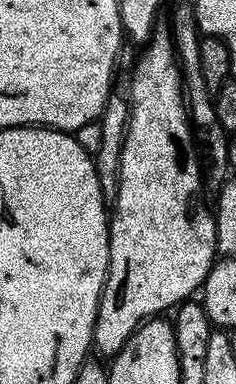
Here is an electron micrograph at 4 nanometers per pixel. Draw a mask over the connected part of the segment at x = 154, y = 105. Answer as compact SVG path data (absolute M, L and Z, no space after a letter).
M170 41L163 42L159 50L155 50L139 66L139 71L135 74L135 79L131 82L131 94L129 93L129 117L127 119L127 129L123 140L123 149L119 152L119 192L113 198L113 217L109 222L111 232L111 259L107 265L107 279L103 285L103 295L99 297L99 315L95 317L95 332L93 335L94 345L99 346L99 350L108 356L119 353L119 349L130 340L131 334L138 326L142 326L145 320L150 320L162 315L163 310L178 307L188 301L191 294L200 289L203 281L210 276L211 268L217 261L217 251L215 249L215 215L210 209L207 210L199 203L199 198L195 193L199 190L199 162L195 159L195 142L191 139L193 134L193 123L189 117L189 106L179 95L179 74L171 67L173 62L173 46Z

